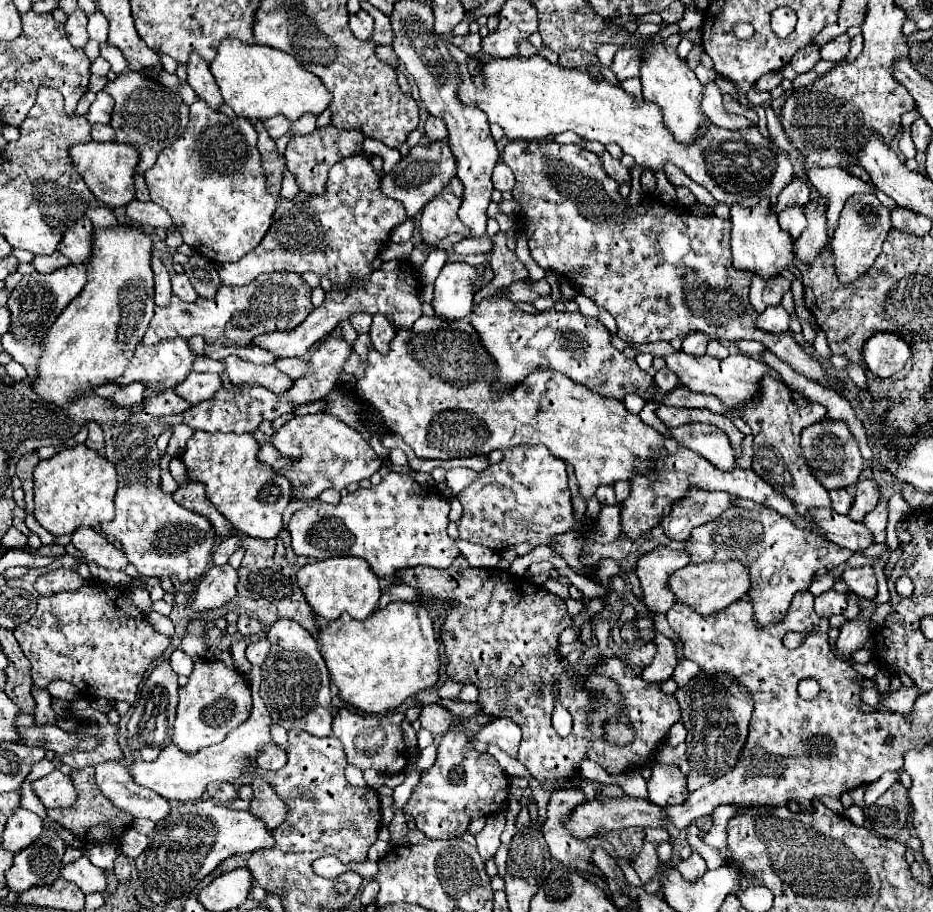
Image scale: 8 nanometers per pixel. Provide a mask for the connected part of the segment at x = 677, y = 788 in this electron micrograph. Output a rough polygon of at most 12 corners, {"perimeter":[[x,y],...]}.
{"perimeter":[[655,763],[649,801],[677,805],[687,799],[687,779],[673,765]]}

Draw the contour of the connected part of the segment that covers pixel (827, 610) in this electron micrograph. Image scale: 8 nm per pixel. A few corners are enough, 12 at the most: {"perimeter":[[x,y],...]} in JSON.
{"perimeter":[[829,589],[815,597],[819,617],[841,615],[847,595]]}

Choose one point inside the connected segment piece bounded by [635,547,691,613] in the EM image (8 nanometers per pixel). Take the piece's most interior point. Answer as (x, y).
(653, 569)

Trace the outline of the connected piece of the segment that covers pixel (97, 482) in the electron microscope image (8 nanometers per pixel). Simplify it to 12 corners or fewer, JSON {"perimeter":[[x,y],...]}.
{"perimeter":[[83,443],[35,467],[51,535],[115,517],[117,471]]}

